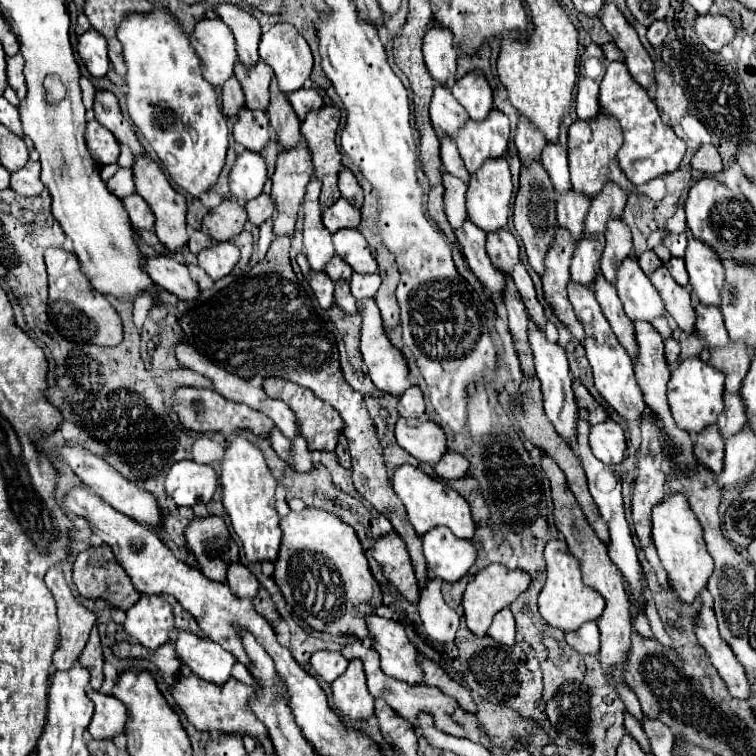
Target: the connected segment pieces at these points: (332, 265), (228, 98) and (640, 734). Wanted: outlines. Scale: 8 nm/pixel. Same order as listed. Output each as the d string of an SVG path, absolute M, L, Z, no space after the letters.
M337 255L327 263L327 267L325 267L325 273L331 277L331 281L339 281L339 279L343 279L343 281L351 281L351 267L343 261L343 259L339 259Z
M231 77L225 85L223 85L223 113L229 117L229 119L237 119L241 107L245 105L245 97L243 97L243 91L241 91L241 85L235 77Z
M628 712L625 714L624 725L628 732L631 732L632 736L638 741L642 751L646 754L652 754L652 748L648 741L648 738L643 731L639 721L635 719Z

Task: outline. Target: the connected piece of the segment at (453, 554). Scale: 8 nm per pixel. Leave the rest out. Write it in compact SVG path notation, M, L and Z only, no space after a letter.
M435 527L427 531L421 541L427 571L447 583L459 581L477 557L475 547L469 541L455 537L447 527Z

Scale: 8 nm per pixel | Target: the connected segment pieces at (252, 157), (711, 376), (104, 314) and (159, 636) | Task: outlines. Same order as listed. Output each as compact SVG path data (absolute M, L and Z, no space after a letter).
M253 151L241 153L229 173L231 195L239 201L251 201L263 193L265 181L267 181L267 167L263 157Z
M687 357L683 359L671 373L669 385L667 385L667 399L673 413L673 419L679 427L683 427L689 433L699 433L707 425L713 425L717 421L717 415L723 409L723 375L713 365L699 357Z
M47 249L45 265L49 275L49 319L61 337L77 343L93 343L93 345L119 345L123 339L121 317L109 299L99 293L85 273L79 269L79 259L75 253L63 249Z
M141 595L141 599L127 611L123 627L133 641L153 651L169 641L169 633L175 627L173 607L163 597Z

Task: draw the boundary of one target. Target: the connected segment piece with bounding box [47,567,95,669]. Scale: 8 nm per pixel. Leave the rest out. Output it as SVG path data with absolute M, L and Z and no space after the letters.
M51 567L51 571L47 571L47 587L55 597L59 619L59 641L53 653L53 667L67 669L87 645L89 631L95 625L95 613L73 597L59 567Z

